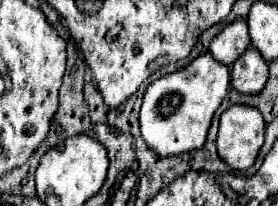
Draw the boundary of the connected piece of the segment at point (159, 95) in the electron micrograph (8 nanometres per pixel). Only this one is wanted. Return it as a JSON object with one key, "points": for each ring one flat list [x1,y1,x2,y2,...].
{"points":[[201,53,187,67,153,81,145,91,139,117,145,143,161,157,201,149,207,139,213,113,219,109,229,91,229,81,229,69,215,61,211,53]]}

